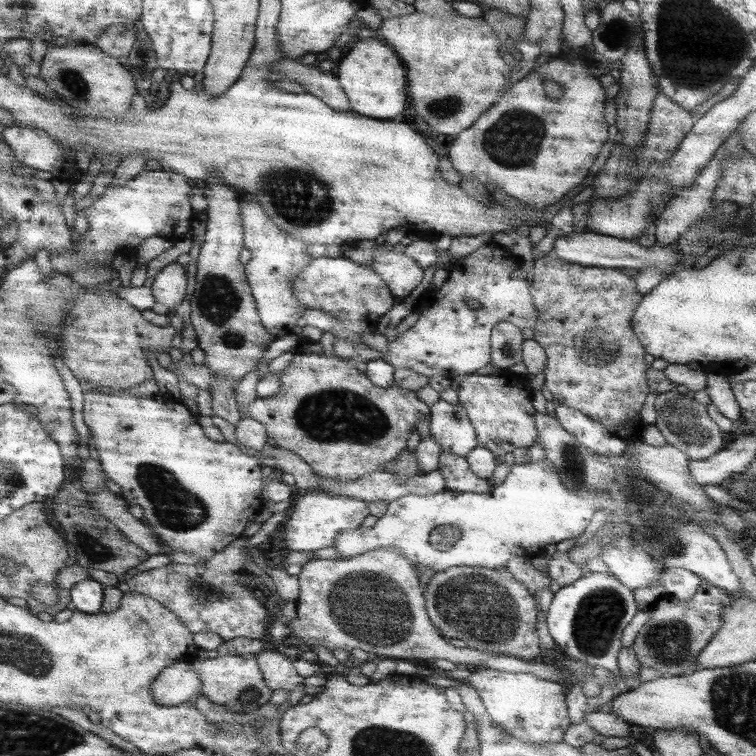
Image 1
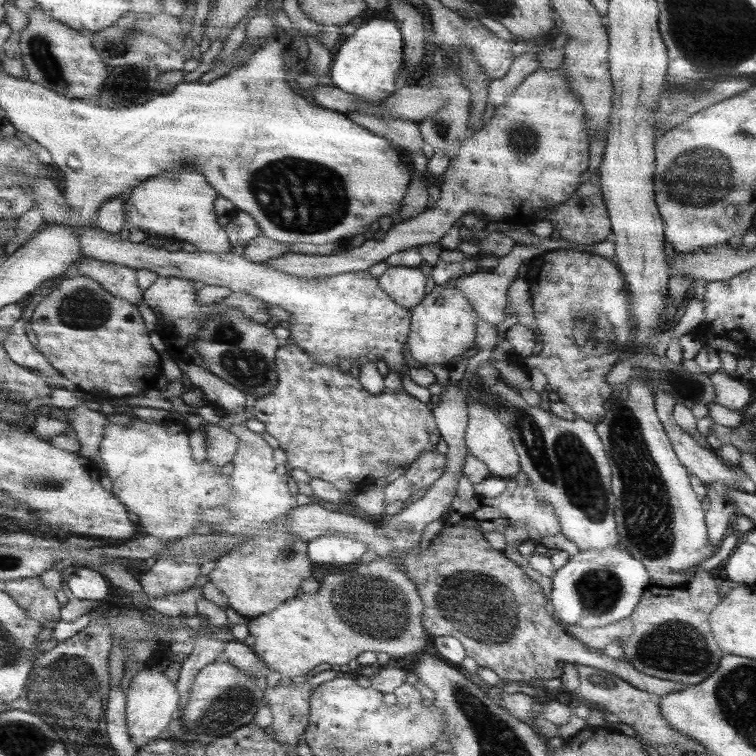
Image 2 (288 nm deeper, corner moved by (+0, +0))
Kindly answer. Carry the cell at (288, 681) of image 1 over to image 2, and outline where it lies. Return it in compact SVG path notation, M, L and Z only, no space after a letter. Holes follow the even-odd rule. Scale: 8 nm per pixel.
M325 670L313 678L307 678L303 684L277 684L265 688L265 702L271 708L275 722L273 722L273 736L285 746L297 748L301 736L305 736L309 722L311 722L311 696L315 688L331 682L337 678L339 672Z

